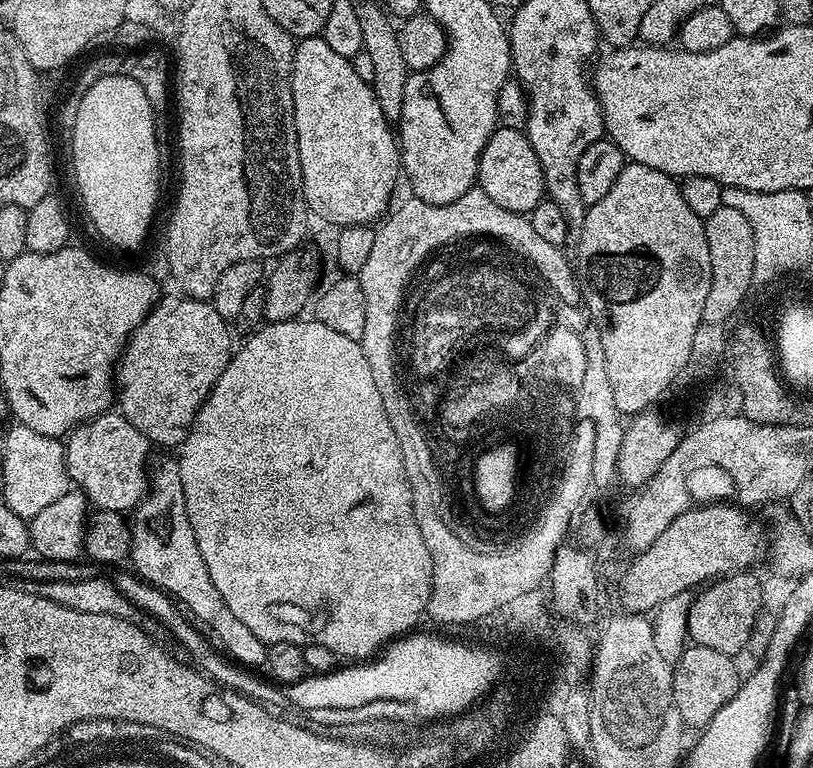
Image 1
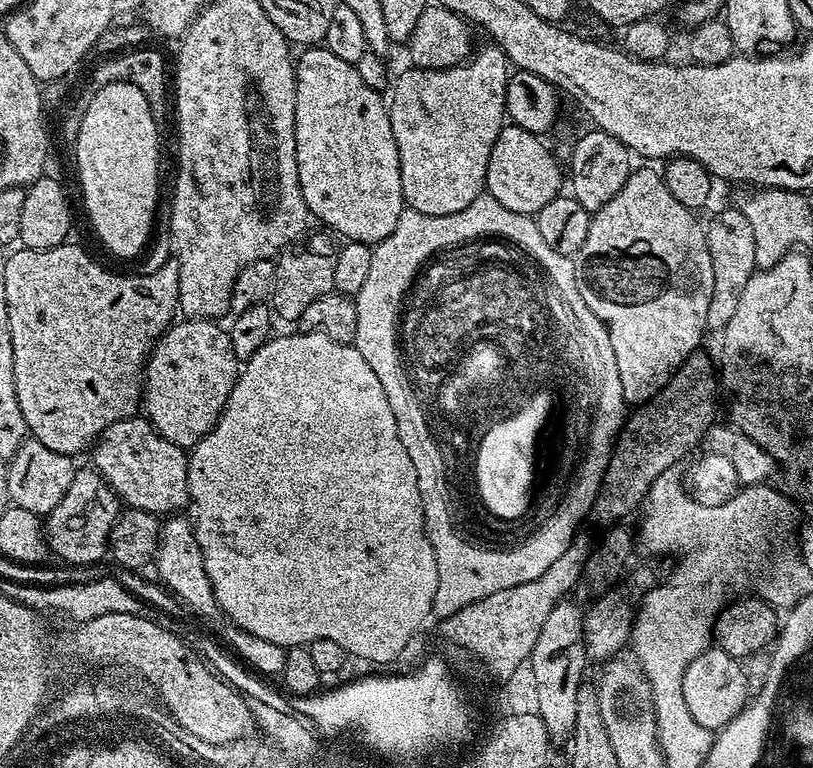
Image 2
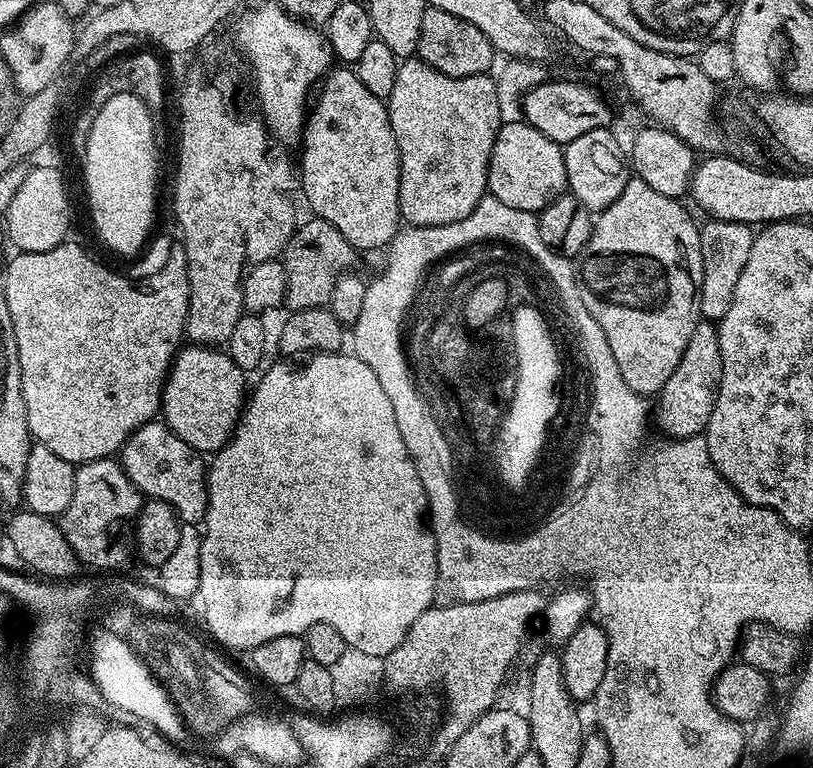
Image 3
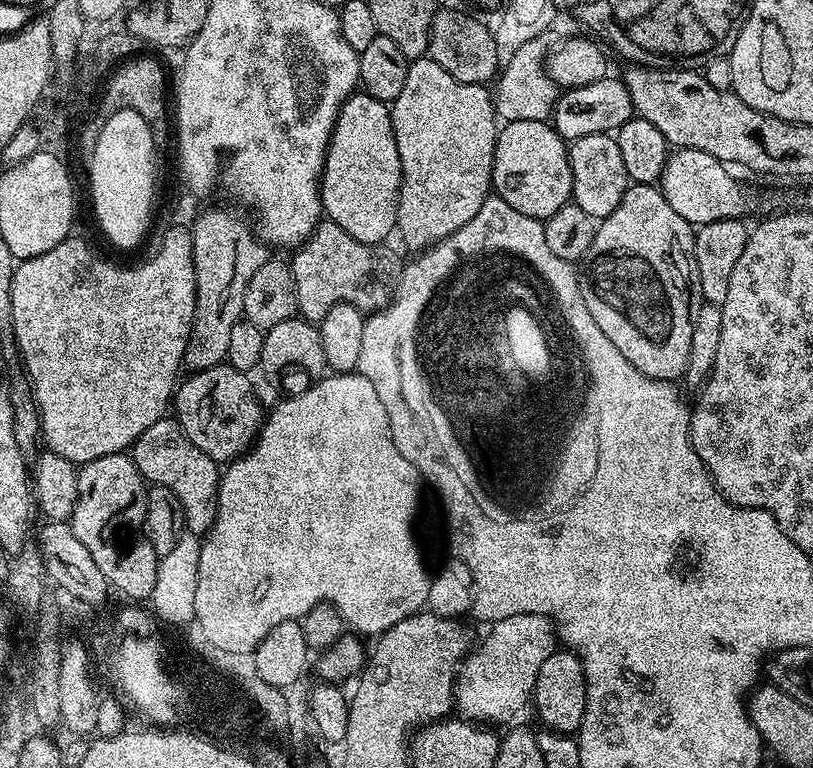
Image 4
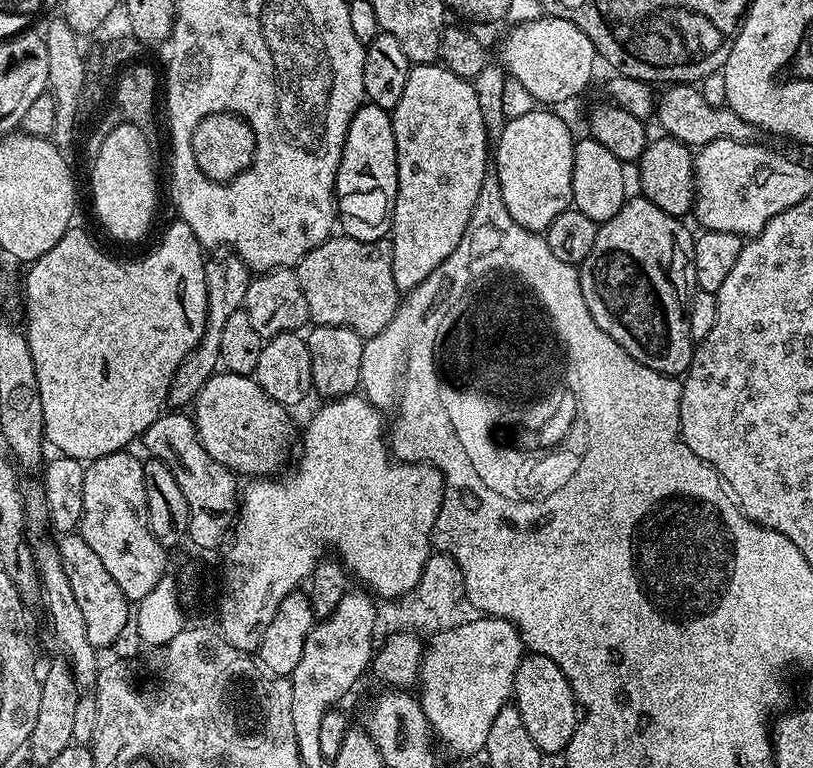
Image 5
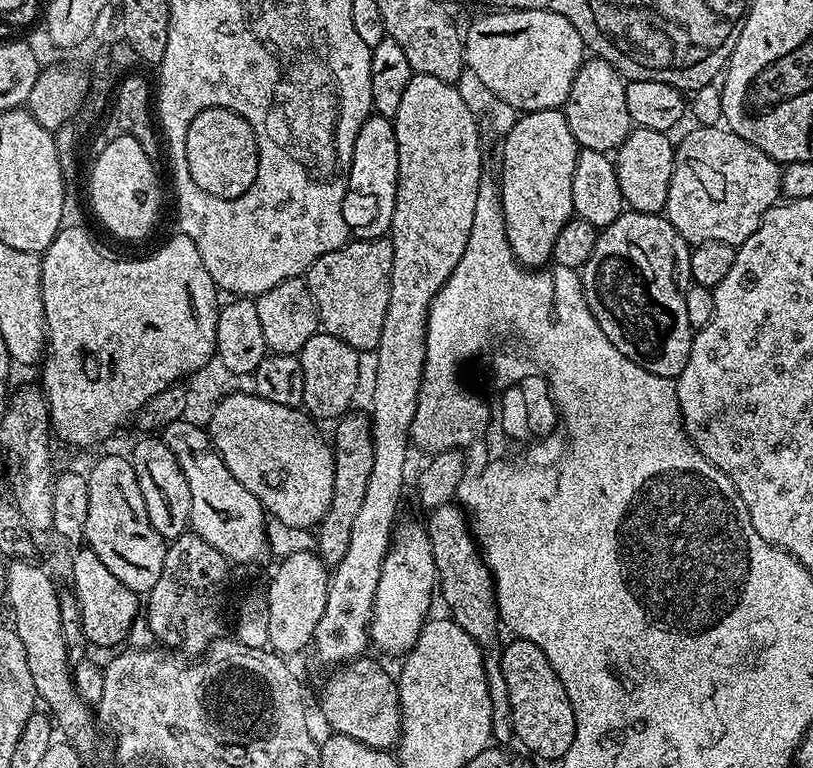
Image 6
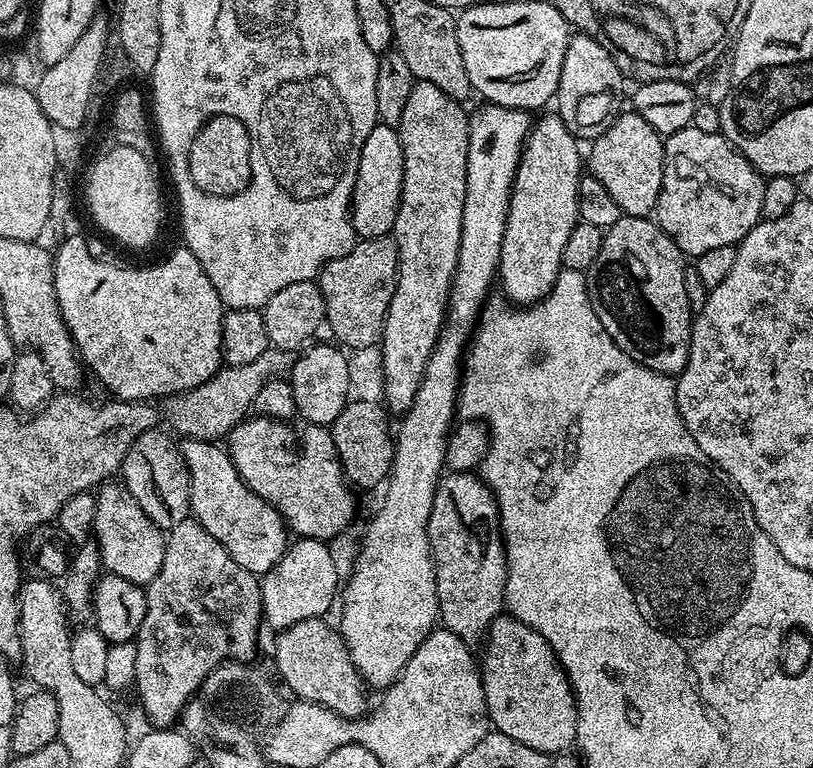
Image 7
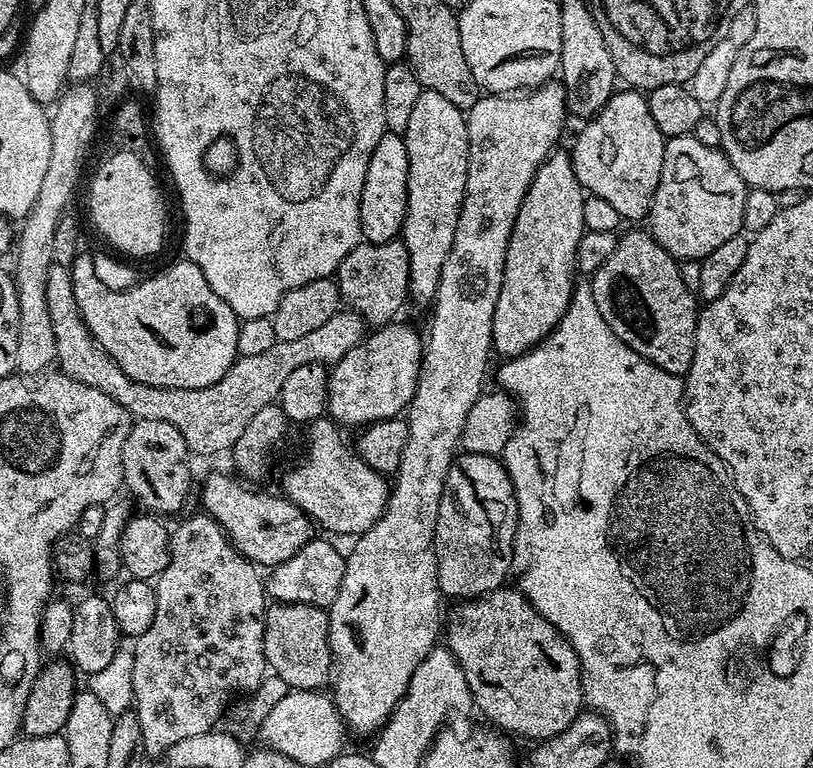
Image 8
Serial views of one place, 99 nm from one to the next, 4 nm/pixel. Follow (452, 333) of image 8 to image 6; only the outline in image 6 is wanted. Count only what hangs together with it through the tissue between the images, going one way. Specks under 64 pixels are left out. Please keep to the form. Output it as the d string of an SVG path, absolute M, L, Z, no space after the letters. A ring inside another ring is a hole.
M416 524L410 525L409 528L402 528L393 539L380 567L378 590L372 607L370 640L375 647L377 644L384 652L406 654L420 637L420 632L429 619L432 592L434 596L438 581L434 550L428 541L427 531Z

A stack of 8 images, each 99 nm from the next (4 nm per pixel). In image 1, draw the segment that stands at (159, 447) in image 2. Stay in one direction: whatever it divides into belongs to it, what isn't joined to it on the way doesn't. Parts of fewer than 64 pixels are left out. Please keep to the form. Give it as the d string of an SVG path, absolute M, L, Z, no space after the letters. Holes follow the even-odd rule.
M109 410L95 416L85 424L77 424L66 437L64 457L68 467L68 479L79 491L88 497L89 505L102 512L128 514L148 495L150 491L150 442L119 410Z

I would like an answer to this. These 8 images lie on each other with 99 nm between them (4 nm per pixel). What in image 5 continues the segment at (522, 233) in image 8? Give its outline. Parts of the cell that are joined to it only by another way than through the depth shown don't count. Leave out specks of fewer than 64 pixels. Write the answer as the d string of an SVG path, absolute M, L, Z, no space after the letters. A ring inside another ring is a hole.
M540 110L544 112L524 112L521 116L516 116L507 121L500 136L494 140L494 175L498 178L498 182L502 186L502 202L506 202L506 210L510 210L510 218L514 218L514 222L518 222L518 226L522 226L531 232L545 233L550 226L550 222L554 222L554 218L558 218L558 214L562 214L562 210L566 210L572 204L572 171L574 170L574 135L568 129L568 124L560 116L555 116L555 111Z

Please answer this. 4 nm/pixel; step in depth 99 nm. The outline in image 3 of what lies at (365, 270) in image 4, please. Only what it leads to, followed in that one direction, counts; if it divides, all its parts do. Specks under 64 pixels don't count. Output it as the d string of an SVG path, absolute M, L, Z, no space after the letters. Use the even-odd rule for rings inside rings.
M308 218L305 224L303 221L282 253L286 270L284 304L293 312L325 307L332 299L338 278L353 267L356 256L357 249L346 242L346 238L342 238L342 234L338 234L330 222L315 218Z

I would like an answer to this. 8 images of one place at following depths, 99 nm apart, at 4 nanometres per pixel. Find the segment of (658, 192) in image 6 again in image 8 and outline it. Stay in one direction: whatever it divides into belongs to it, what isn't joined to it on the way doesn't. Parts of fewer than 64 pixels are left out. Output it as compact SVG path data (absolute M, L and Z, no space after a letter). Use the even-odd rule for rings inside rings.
M636 90L613 91L602 111L587 121L570 147L574 174L585 193L610 202L625 221L647 217L658 178L662 178L665 137L650 115L647 99Z

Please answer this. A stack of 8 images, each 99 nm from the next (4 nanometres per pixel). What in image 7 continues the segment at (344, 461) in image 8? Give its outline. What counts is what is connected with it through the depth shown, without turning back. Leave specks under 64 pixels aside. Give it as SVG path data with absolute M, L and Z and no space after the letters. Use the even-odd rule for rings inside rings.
M257 415L245 418L227 437L226 451L246 486L274 506L297 537L332 542L356 516L353 489L344 479L331 431L324 426L308 426L303 429L300 441L296 441L292 426L283 420Z

